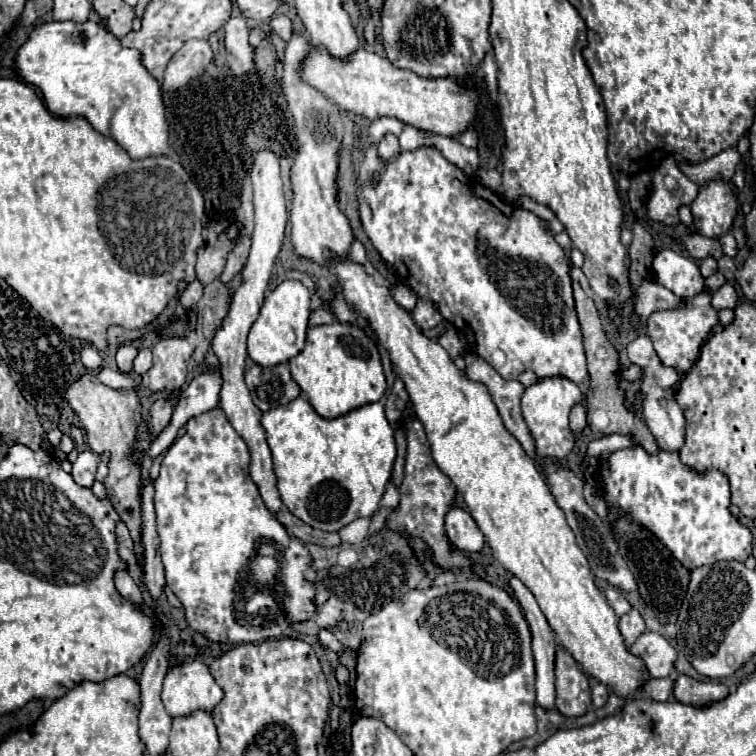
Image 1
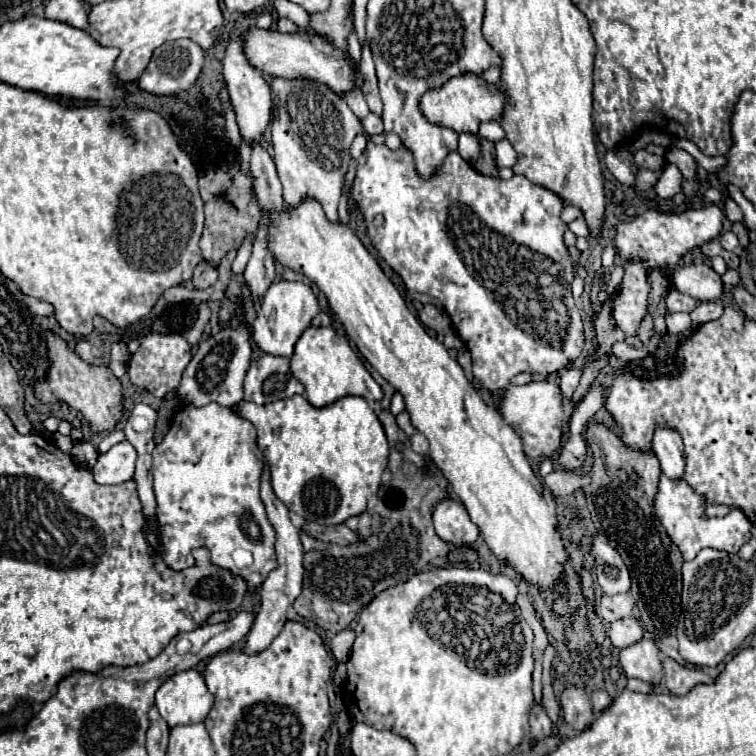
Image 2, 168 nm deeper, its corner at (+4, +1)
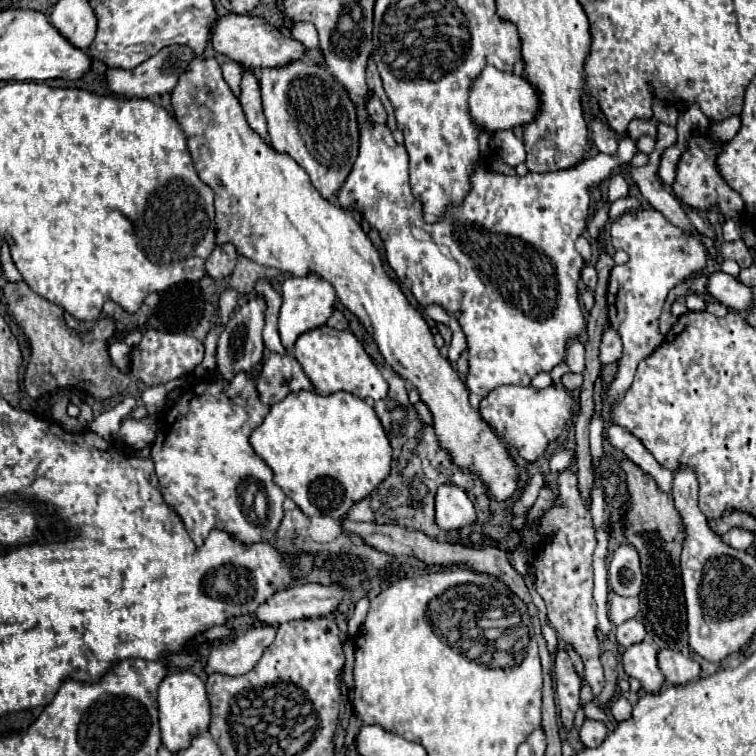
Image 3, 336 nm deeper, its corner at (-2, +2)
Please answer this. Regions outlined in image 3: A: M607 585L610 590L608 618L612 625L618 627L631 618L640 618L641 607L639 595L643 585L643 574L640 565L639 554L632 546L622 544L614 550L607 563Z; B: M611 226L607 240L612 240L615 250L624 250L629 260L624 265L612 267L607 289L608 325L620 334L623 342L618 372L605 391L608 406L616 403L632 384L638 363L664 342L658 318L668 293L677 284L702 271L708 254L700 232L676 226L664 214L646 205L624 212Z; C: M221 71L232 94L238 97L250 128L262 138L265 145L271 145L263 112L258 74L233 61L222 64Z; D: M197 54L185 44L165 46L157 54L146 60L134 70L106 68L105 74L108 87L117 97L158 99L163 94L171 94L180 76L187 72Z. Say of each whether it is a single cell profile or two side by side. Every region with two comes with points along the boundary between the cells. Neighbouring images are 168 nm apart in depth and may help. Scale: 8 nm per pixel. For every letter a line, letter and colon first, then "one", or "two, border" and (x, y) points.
A: two, border (611, 594), (625, 596), (638, 597)
B: one
C: two, border (244, 68), (241, 71), (239, 99)
D: one

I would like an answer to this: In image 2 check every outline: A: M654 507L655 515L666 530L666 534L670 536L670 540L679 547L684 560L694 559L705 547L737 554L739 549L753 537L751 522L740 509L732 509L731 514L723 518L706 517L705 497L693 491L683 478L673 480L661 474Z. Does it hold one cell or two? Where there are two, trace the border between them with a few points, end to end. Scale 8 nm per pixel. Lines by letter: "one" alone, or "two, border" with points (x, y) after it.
A: one

